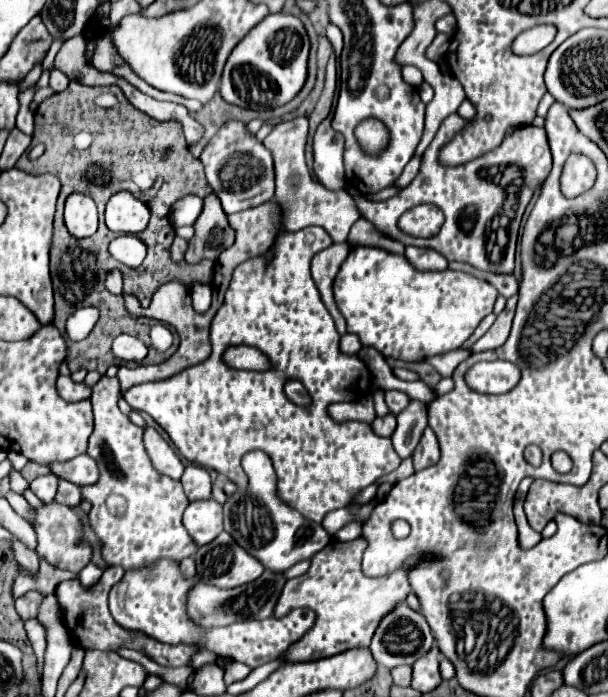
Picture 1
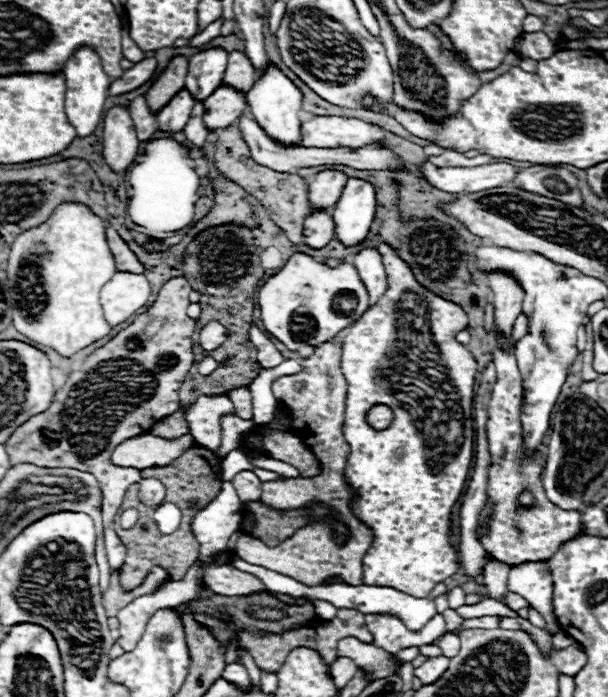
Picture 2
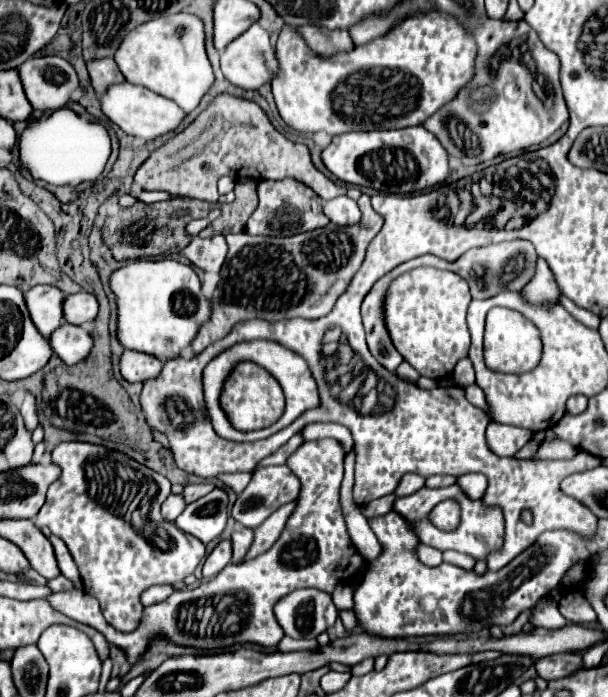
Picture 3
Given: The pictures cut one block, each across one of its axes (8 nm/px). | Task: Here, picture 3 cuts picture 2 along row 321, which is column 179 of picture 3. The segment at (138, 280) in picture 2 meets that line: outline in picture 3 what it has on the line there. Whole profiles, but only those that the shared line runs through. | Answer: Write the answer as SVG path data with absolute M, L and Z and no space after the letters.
M128 82L108 88L108 92L104 92L104 96L100 98L100 104L102 104L102 112L108 116L108 120L112 120L116 126L120 126L126 134L144 138L146 142L172 134L180 126L180 122L186 118L186 112L182 108L178 108L176 102L172 102L156 92L150 92L148 88L132 86Z

